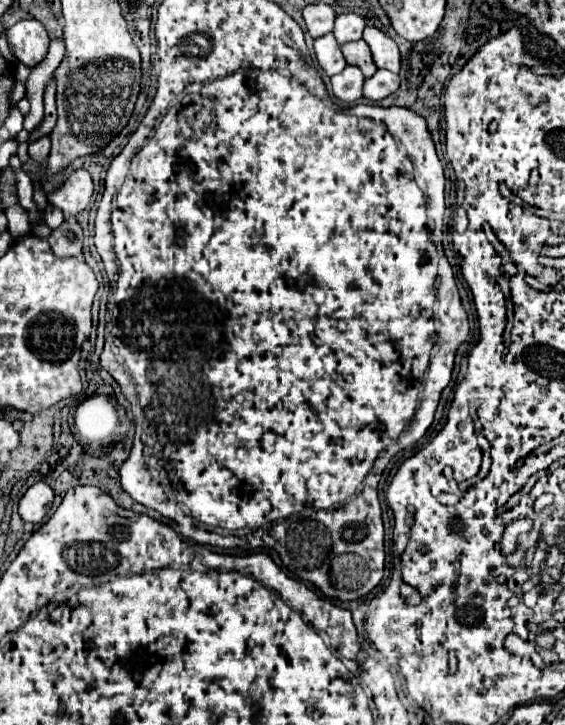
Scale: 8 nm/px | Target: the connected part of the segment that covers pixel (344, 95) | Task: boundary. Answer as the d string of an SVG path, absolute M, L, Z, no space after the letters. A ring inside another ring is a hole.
M346 66L340 74L332 76L332 92L342 102L354 102L362 98L362 82L364 82L364 76L360 68Z

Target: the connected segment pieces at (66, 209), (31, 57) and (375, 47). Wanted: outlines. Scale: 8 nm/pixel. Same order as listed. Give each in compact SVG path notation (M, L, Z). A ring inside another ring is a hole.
M80 168L80 170L72 172L70 178L66 182L62 182L58 188L48 192L46 198L48 198L50 206L60 208L64 218L70 220L88 208L92 194L94 194L92 176L88 170Z
M20 20L6 30L8 42L14 46L14 54L26 66L36 66L48 54L48 32L38 20Z
M366 26L364 40L368 42L378 68L386 68L390 72L400 70L400 52L398 52L396 42L388 34L384 34L376 26Z

